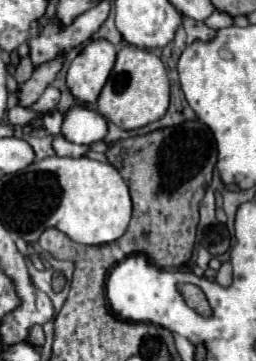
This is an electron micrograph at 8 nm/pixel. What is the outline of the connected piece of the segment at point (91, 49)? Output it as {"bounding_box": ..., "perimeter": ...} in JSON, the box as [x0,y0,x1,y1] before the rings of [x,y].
{"bounding_box":[67,38,117,104],"perimeter":[[[99,38],[91,40],[71,62],[67,72],[67,86],[71,94],[85,104],[93,104],[99,98],[99,90],[105,86],[107,76],[113,70],[117,48]]]}

